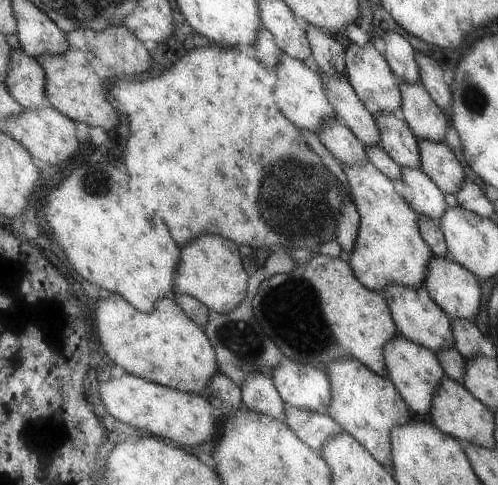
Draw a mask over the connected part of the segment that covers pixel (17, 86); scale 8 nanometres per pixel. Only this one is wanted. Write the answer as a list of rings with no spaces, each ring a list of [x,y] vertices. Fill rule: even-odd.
[[[22,47],[11,52],[11,71],[5,83],[26,109],[49,107],[47,72],[36,57]]]

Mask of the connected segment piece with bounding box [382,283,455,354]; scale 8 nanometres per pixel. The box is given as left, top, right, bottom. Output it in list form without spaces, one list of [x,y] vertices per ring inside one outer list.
[[[392,283],[391,286],[382,290],[382,295],[390,305],[391,315],[394,317],[398,332],[402,336],[415,341],[416,344],[424,345],[436,354],[445,348],[454,347],[452,318],[435,303],[435,300],[432,300],[430,293],[424,286],[412,288]]]

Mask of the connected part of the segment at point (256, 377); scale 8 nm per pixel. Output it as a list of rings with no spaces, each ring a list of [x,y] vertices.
[[[263,372],[248,375],[240,386],[241,399],[246,408],[272,418],[285,418],[285,402],[274,386],[273,380]]]

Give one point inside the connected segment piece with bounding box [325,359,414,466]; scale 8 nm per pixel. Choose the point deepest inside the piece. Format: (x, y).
(365, 404)

